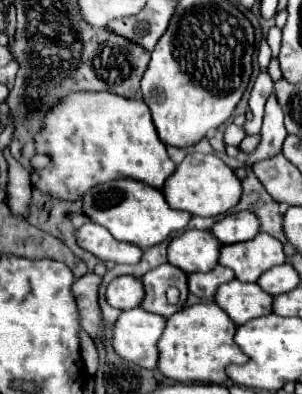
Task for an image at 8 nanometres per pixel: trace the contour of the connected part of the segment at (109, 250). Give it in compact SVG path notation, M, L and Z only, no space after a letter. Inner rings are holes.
M88 221L78 229L78 245L104 263L138 263L142 249L132 243L116 241L102 225Z

